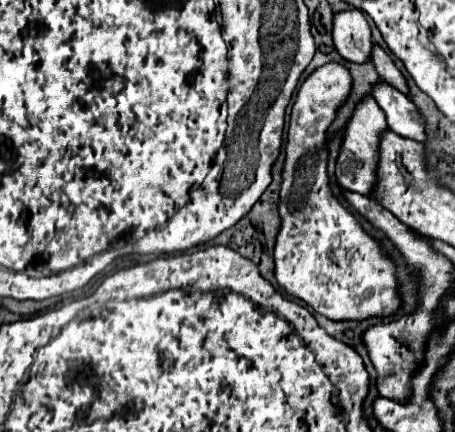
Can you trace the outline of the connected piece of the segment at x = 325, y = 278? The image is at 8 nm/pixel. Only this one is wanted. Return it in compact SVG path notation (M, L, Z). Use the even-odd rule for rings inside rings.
M328 62L324 66L320 66L318 70L314 70L300 86L298 94L296 94L296 100L292 104L292 112L290 112L290 126L288 126L288 140L286 140L286 160L284 160L284 166L282 166L282 184L280 184L280 200L278 200L278 214L280 214L280 230L276 234L276 246L274 246L274 278L278 282L278 286L290 294L290 296L298 296L302 298L308 306L312 306L316 312L320 312L322 316L330 318L330 320L364 320L364 318L370 318L370 316L386 316L386 314L392 314L400 300L396 296L396 278L394 278L394 264L386 258L386 254L382 252L378 240L374 240L372 236L368 236L362 226L358 224L358 220L354 218L352 212L348 212L334 196L332 196L332 190L330 190L330 184L328 184L328 174L326 174L326 162L328 162L328 150L324 146L326 142L326 130L330 126L330 122L334 120L334 112L336 108L344 102L344 98L348 96L350 92L350 74L348 70L338 64L338 62Z

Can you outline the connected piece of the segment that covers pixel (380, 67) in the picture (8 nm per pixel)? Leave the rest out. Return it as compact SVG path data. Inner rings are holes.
M374 44L374 48L372 48L372 64L374 64L376 72L380 74L380 78L384 78L388 84L398 88L400 92L408 94L408 86L406 86L404 76L398 72L398 68L392 62L392 58L378 44Z

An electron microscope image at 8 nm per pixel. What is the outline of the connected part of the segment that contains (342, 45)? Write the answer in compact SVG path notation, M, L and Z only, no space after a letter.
M340 10L332 16L332 40L338 54L350 62L368 62L372 36L360 10Z

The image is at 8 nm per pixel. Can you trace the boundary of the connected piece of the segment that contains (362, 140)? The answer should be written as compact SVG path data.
M364 96L356 104L350 120L344 126L340 154L338 154L338 160L336 160L336 180L340 182L342 188L364 194L364 196L370 194L370 190L374 186L374 180L376 180L374 170L376 170L376 160L378 160L378 154L376 154L378 136L384 130L386 130L384 112L380 110L380 106L376 104L376 100L372 96Z

